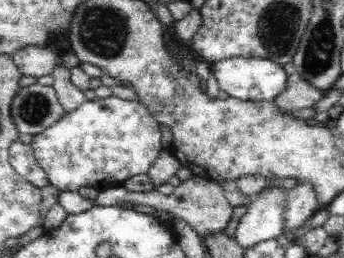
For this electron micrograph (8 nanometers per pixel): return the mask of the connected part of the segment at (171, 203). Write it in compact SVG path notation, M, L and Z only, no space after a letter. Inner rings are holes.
M201 176L183 178L173 193L164 195L159 190L135 192L127 190L123 185L110 187L99 192L95 203L97 206L120 206L124 203L149 205L157 210L165 210L186 221L197 233L201 241L207 233L219 233L224 231L231 217L232 206L223 196L223 190L217 182L201 179Z

